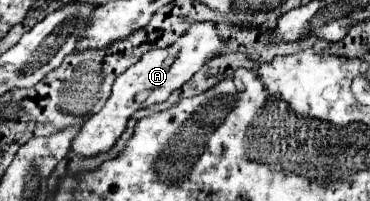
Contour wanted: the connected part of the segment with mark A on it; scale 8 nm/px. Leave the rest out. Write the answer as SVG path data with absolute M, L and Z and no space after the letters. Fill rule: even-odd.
M198 22L192 24L190 32L182 36L178 42L174 42L170 48L150 50L150 54L144 54L138 64L130 66L130 70L126 70L116 78L112 86L112 94L104 104L104 108L98 114L90 116L80 128L80 132L76 134L76 138L72 140L72 152L82 158L92 158L100 152L112 150L112 146L122 136L128 120L136 110L164 102L174 90L182 88L182 84L188 82L188 78L194 76L200 70L200 66L206 64L206 60L212 58L212 54L220 48L224 48L224 42L218 38L216 26L212 22ZM140 94L144 94L146 100L142 102L136 100Z

